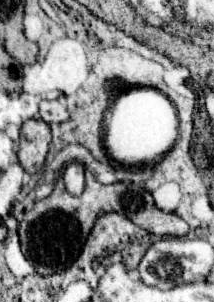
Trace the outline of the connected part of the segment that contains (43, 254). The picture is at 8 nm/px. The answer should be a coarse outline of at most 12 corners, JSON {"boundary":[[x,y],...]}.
{"boundary":[[86,176],[72,196],[62,178],[24,214],[26,260],[42,276],[80,256],[106,212],[154,236],[188,224],[154,206],[146,190]]}

